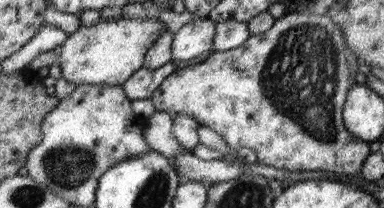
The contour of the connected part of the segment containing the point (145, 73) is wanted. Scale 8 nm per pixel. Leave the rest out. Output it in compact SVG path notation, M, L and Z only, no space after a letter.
M172 61L166 63L160 69L146 69L142 65L141 69L134 75L131 75L126 82L123 83L123 90L130 99L150 99L154 91L159 88L159 85L178 67L172 64Z

